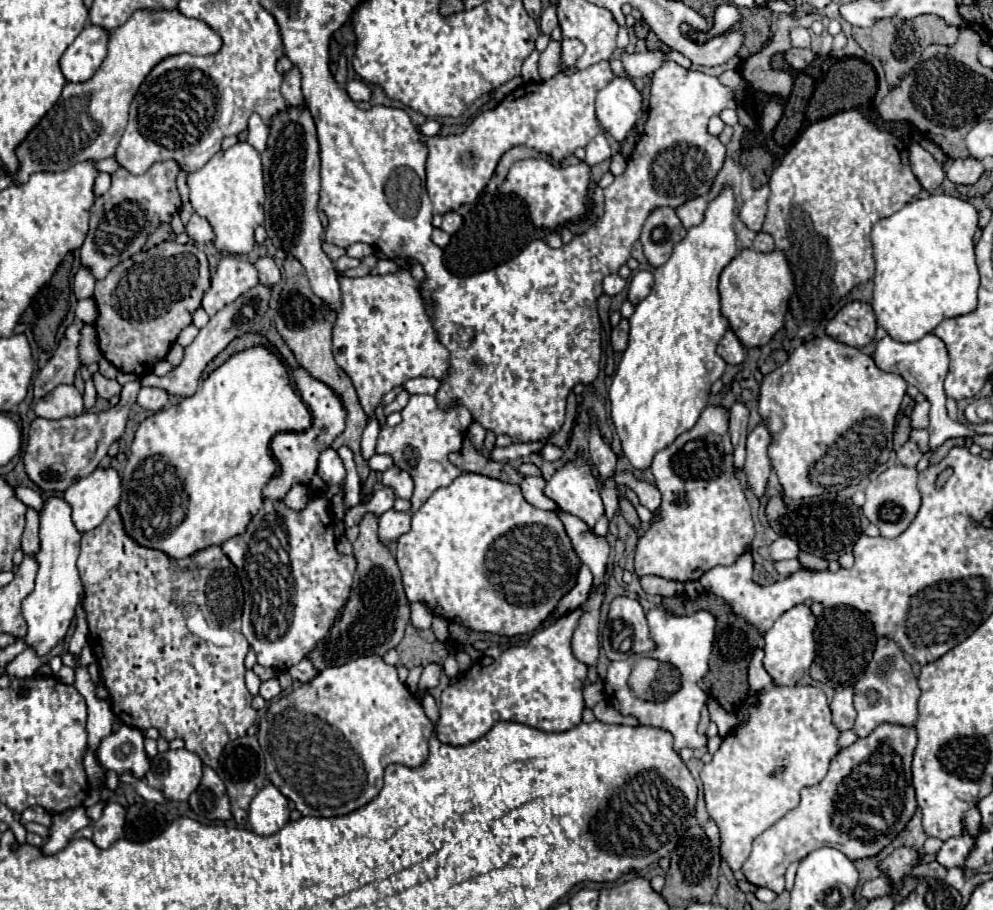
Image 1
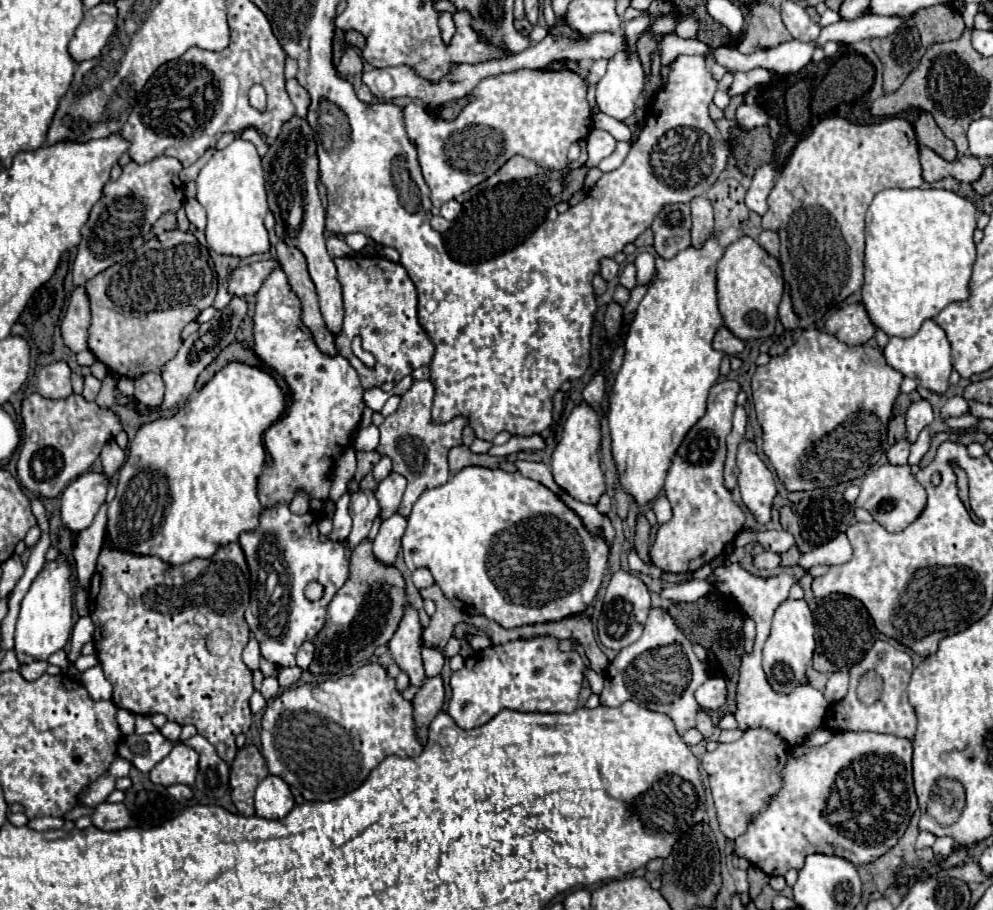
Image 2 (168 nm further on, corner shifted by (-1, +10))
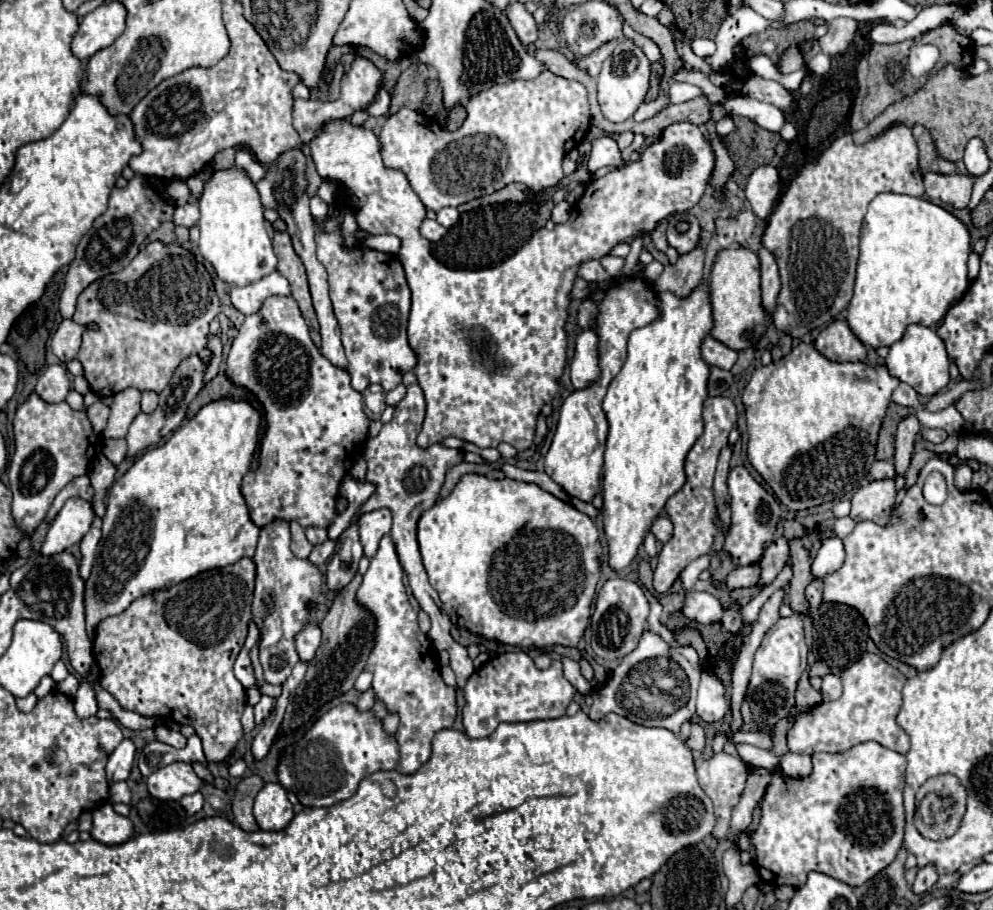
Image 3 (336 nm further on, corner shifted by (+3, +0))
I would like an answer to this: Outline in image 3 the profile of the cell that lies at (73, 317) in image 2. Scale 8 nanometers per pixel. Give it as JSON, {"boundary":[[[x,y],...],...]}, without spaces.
{"boundary":[[[62,320],[62,324],[58,326],[56,334],[52,336],[50,340],[50,348],[52,352],[62,360],[62,362],[70,362],[72,358],[76,358],[78,350],[80,350],[80,338],[82,338],[82,332],[86,328],[97,329],[95,323],[91,323],[88,326],[80,326],[72,320]]]}

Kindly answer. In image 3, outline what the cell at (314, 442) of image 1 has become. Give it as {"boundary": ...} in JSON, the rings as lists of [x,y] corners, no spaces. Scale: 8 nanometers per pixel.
{"boundary":[[[270,296],[262,308],[256,314],[246,316],[244,324],[240,326],[226,358],[226,376],[230,382],[234,382],[234,386],[242,386],[254,394],[264,408],[266,418],[266,432],[260,442],[260,466],[250,472],[250,478],[244,478],[240,486],[252,522],[258,524],[258,528],[274,520],[294,520],[302,528],[328,528],[338,516],[338,488],[362,456],[370,426],[370,420],[364,412],[364,398],[350,386],[348,372],[336,368],[320,354],[316,344],[310,340],[308,326],[294,298]]]}

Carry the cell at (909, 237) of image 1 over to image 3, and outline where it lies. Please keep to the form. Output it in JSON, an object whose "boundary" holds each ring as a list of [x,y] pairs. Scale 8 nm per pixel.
{"boundary":[[[878,194],[870,202],[862,224],[854,296],[846,308],[846,322],[854,336],[864,346],[880,348],[898,342],[906,326],[910,324],[934,326],[946,314],[952,300],[960,298],[968,288],[968,254],[970,234],[954,214],[924,198],[904,194]]]}

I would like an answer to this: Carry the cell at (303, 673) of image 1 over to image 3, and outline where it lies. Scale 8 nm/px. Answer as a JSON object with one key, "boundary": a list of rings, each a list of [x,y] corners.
{"boundary":[[[310,622],[304,626],[304,630],[300,630],[300,634],[296,636],[296,650],[298,656],[306,662],[310,662],[314,658],[314,652],[320,646],[320,626],[316,622]]]}

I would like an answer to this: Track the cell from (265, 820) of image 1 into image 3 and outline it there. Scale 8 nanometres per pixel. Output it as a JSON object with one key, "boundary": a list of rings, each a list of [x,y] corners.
{"boundary":[[[266,784],[254,800],[254,816],[262,830],[284,830],[294,818],[286,790],[280,784]]]}

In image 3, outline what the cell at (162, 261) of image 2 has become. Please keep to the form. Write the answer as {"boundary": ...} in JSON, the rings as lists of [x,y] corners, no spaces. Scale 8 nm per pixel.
{"boundary":[[[150,242],[144,250],[136,254],[136,258],[124,270],[116,274],[108,274],[100,280],[94,280],[78,296],[76,312],[72,316],[76,324],[96,322],[100,326],[100,330],[86,330],[82,334],[82,348],[78,352],[78,360],[84,366],[84,378],[88,380],[90,390],[96,392],[100,398],[114,396],[126,388],[136,388],[140,392],[152,390],[160,394],[168,386],[180,362],[186,360],[190,354],[198,354],[202,362],[210,364],[214,354],[208,348],[208,334],[210,334],[208,326],[220,312],[220,302],[210,288],[208,294],[202,294],[204,304],[198,308],[200,310],[198,318],[186,324],[186,296],[196,298],[198,294],[192,296],[192,284],[188,284],[186,288],[186,250],[180,244]]]}

